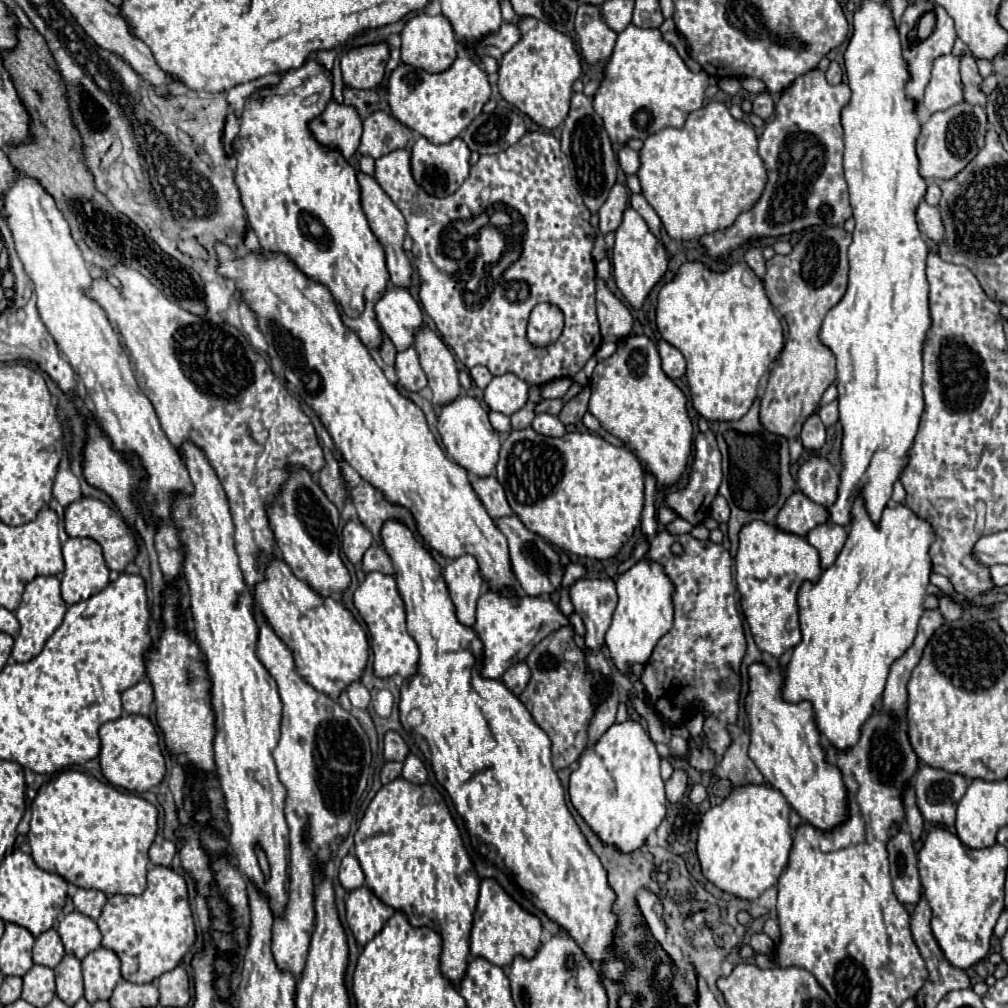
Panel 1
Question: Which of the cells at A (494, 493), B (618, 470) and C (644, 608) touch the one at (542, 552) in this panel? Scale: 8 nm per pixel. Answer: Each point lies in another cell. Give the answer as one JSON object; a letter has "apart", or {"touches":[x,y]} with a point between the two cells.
{"A":{"touches":[504,516]},"B":{"touches":[537,534]},"C":"apart"}

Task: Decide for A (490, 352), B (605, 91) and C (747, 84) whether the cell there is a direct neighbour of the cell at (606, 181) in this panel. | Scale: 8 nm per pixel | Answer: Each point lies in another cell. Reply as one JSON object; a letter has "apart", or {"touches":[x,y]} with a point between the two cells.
{"A":{"touches":[569,169]},"B":{"touches":[602,123]},"C":"apart"}

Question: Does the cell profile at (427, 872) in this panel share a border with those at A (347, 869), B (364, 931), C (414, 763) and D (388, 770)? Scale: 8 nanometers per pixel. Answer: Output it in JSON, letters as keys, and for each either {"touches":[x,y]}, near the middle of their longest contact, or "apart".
{"A":{"touches":[360,867]},"B":{"touches":[378,898]},"C":{"touches":[412,782]},"D":{"touches":[392,780]}}

